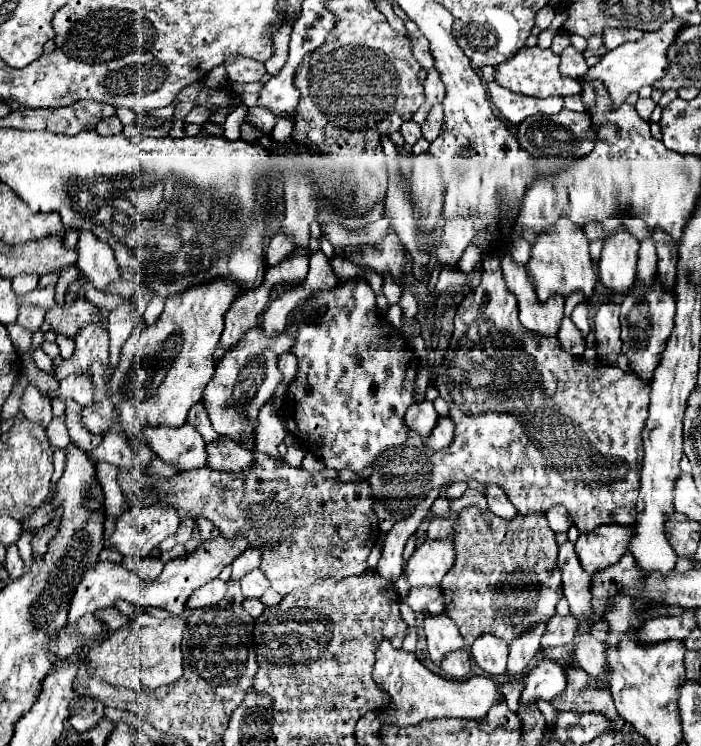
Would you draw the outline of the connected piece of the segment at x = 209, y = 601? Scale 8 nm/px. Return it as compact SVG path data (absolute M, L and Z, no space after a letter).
M214 578L212 582L208 582L208 584L204 584L200 590L196 590L196 592L192 594L192 598L188 598L188 606L190 606L190 608L206 608L206 606L218 604L218 602L226 596L228 584L230 584L230 582L226 582L226 580Z

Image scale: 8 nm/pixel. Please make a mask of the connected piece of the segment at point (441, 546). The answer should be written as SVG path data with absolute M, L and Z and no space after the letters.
M426 540L408 558L404 576L410 586L438 586L452 564L452 540Z

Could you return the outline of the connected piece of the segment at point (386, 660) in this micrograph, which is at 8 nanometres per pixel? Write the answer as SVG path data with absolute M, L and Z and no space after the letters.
M380 642L376 650L376 666L372 672L374 680L390 694L390 710L380 712L382 724L414 726L422 720L436 718L460 718L482 720L488 710L504 700L502 684L494 676L468 676L466 680L450 680L430 672L412 652L396 650L390 642Z

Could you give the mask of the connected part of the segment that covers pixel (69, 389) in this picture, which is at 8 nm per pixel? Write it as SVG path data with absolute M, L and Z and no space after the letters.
M70 374L68 378L60 380L60 394L66 398L76 400L80 406L92 406L94 404L94 384L84 374Z

